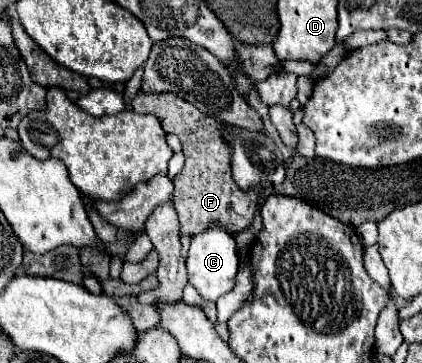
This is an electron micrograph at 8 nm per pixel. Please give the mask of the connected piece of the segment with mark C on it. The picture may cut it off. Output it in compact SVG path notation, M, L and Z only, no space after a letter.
M212 226L210 230L192 236L186 268L188 268L188 282L198 290L198 294L204 300L216 302L220 296L230 292L236 284L236 272L238 272L238 254L232 234L226 232L224 228Z

